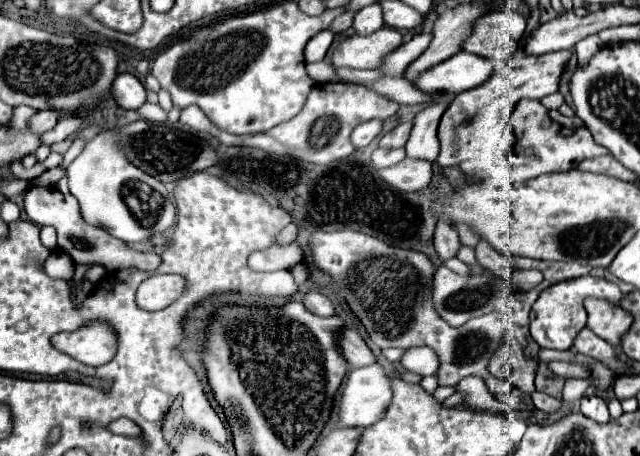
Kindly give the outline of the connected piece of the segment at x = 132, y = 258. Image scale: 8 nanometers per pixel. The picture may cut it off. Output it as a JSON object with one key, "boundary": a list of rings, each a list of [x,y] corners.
{"boundary":[[[31,186],[25,192],[25,212],[29,216],[31,222],[35,224],[49,224],[57,230],[57,240],[59,240],[59,248],[63,252],[67,252],[73,262],[77,264],[101,264],[107,270],[127,270],[127,268],[139,268],[139,270],[155,270],[159,266],[159,256],[155,252],[137,252],[133,248],[129,248],[125,242],[115,240],[109,232],[105,232],[105,228],[87,224],[81,216],[79,204],[75,200],[75,196],[71,194],[61,194],[57,188],[53,186]]]}

